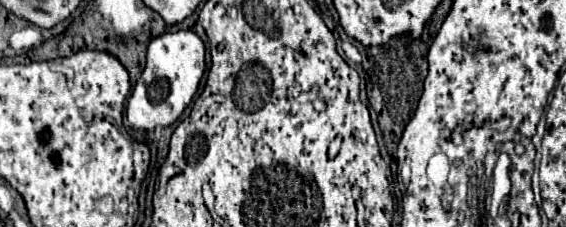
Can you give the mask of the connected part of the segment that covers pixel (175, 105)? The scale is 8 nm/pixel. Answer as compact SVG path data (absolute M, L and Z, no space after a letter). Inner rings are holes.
M167 31L155 37L147 49L147 65L127 101L127 119L131 127L151 131L155 127L171 125L191 103L203 73L205 47L195 31Z

